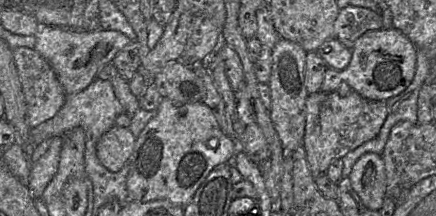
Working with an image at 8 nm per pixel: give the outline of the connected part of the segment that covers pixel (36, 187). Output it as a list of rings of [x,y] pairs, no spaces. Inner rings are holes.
[[[54,136],[30,151],[29,190],[34,199],[40,199],[57,172],[63,145],[62,136]]]

